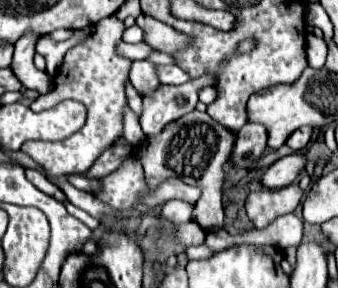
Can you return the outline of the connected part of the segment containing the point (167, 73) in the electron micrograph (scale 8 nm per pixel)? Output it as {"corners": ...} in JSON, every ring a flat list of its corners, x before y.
{"corners":[[159,65,157,73,159,73,159,81,169,83,169,85,181,85,181,83,187,83,191,79,189,73,185,73,177,65]]}

